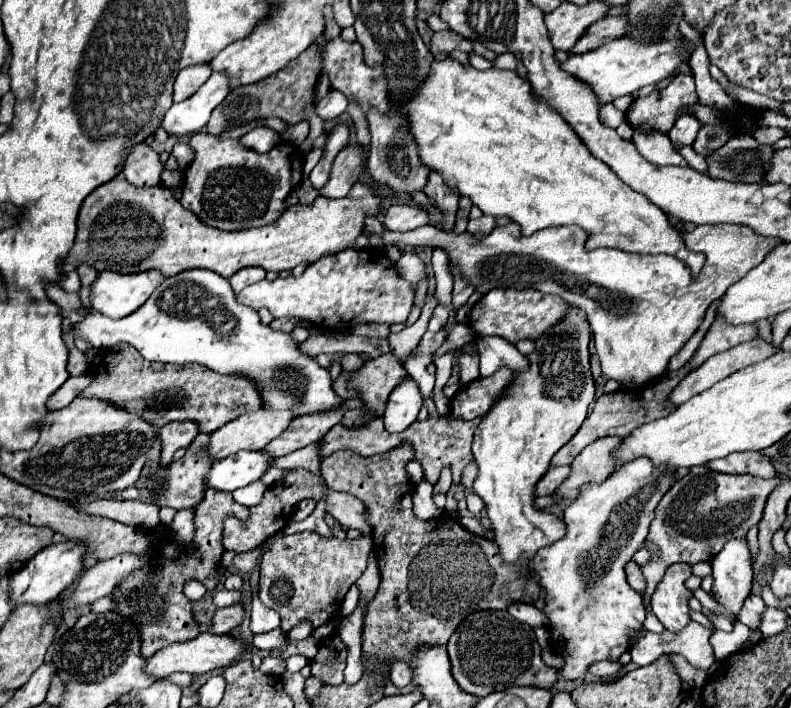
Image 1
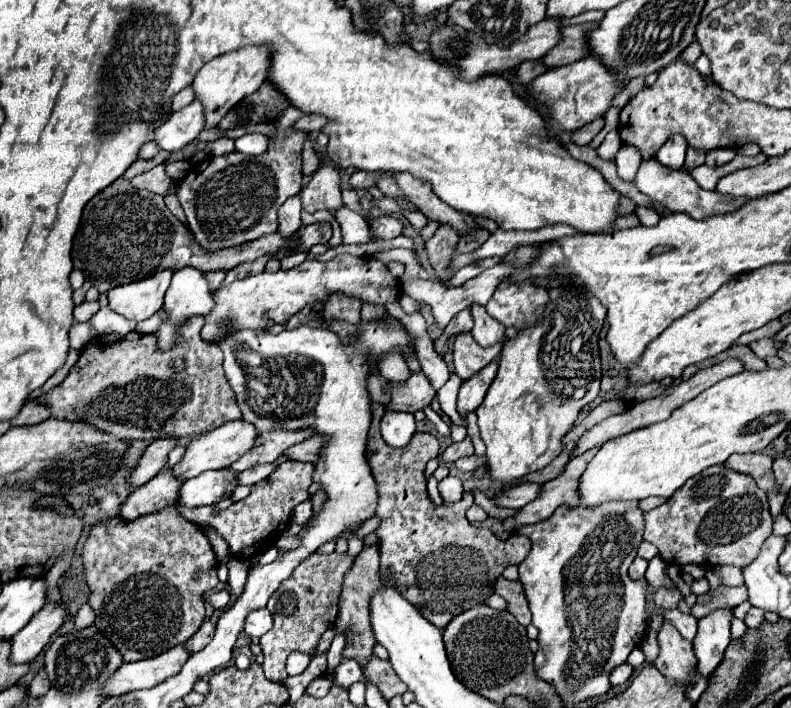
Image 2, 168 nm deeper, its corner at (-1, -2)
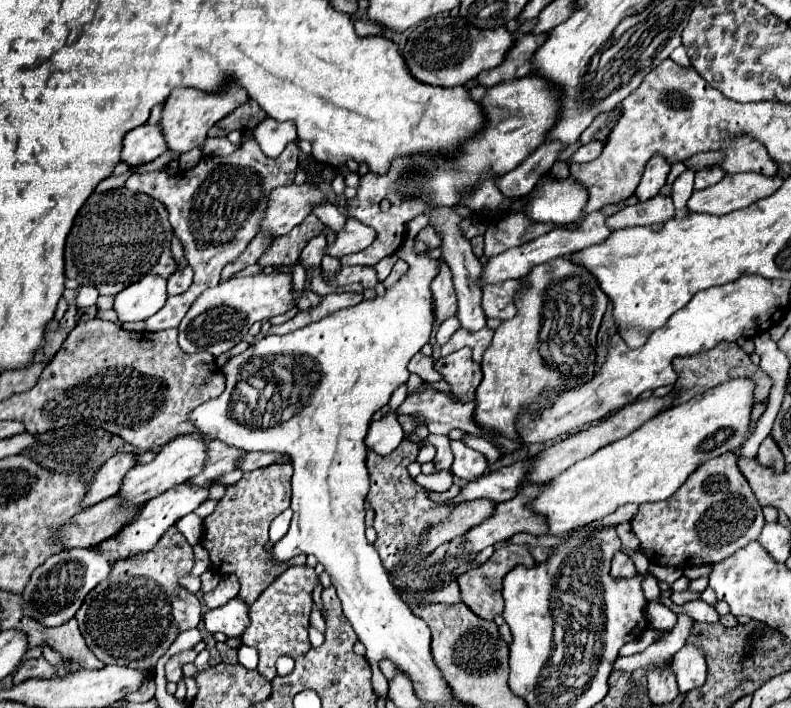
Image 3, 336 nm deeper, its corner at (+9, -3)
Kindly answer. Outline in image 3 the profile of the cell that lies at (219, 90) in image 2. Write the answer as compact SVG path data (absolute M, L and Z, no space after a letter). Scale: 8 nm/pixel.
M232 86L224 94L206 94L196 88L176 88L170 94L170 98L164 102L162 118L158 122L158 126L162 128L162 136L168 144L168 150L174 154L184 154L190 152L192 148L202 148L208 130L246 100L248 100L248 92L236 86Z

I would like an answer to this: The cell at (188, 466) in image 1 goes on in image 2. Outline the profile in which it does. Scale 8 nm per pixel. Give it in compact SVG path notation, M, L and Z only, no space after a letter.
M164 467L154 479L150 479L146 485L138 487L128 501L124 501L120 517L126 521L132 521L140 515L150 515L156 511L162 511L166 507L174 507L180 497L180 487L184 481L178 481L176 475L172 475L170 467Z

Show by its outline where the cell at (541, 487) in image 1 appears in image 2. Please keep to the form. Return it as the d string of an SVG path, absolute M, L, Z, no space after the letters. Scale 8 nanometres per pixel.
M522 483L522 485L516 485L516 487L510 487L506 491L500 493L500 497L496 495L496 503L500 507L514 507L514 509L520 509L524 507L526 503L530 503L532 499L536 499L536 495L540 493L540 485L532 485L532 483Z

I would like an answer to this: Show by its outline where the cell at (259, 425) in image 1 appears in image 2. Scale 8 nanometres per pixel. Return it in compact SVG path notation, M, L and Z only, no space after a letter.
M230 421L210 433L196 435L188 443L188 449L186 449L186 455L182 457L182 461L178 465L174 465L174 475L178 479L186 481L186 479L196 477L196 475L210 471L210 469L230 467L236 459L240 459L240 455L244 455L248 449L252 449L252 443L256 443L256 439L258 439L256 427L252 427L250 423L244 423L244 421Z

